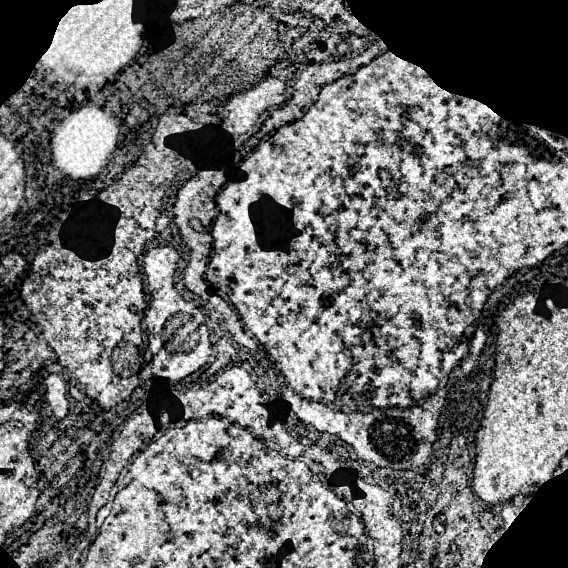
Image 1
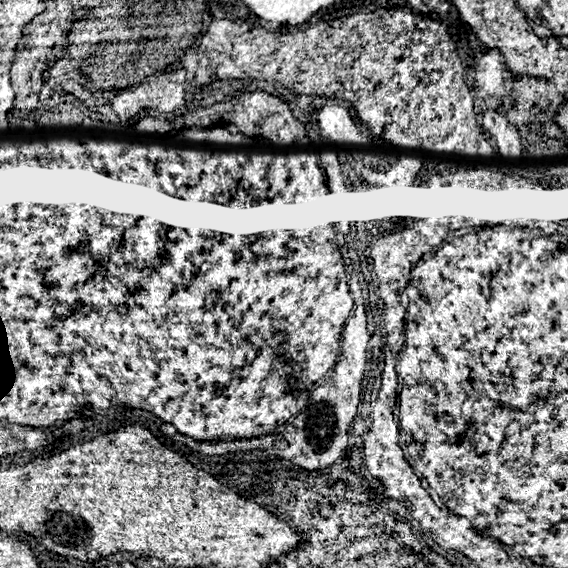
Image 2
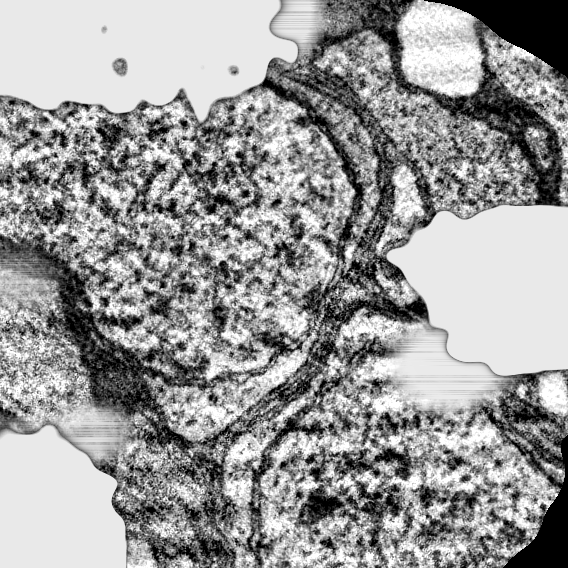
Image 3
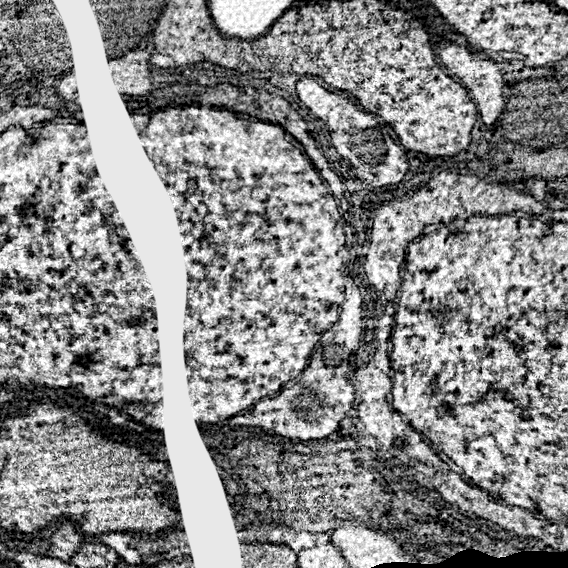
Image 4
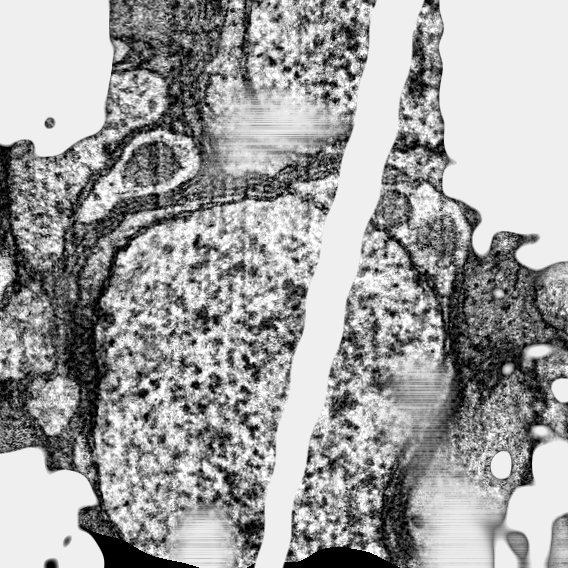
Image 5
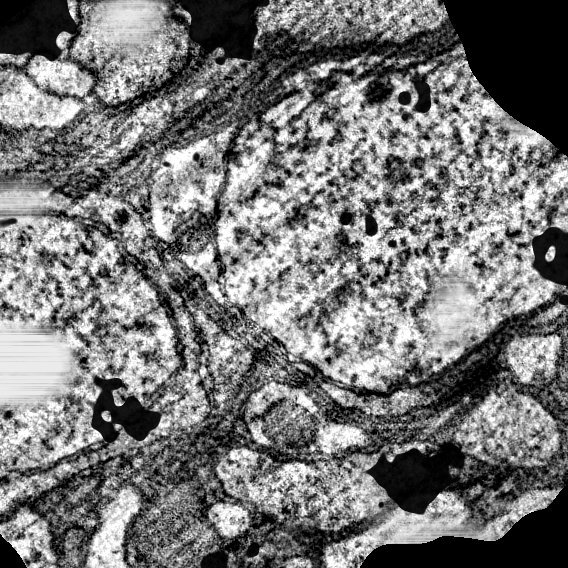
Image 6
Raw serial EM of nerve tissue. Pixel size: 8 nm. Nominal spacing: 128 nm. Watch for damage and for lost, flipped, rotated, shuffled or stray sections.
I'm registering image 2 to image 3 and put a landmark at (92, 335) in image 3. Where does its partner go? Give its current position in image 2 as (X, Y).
(190, 448)

